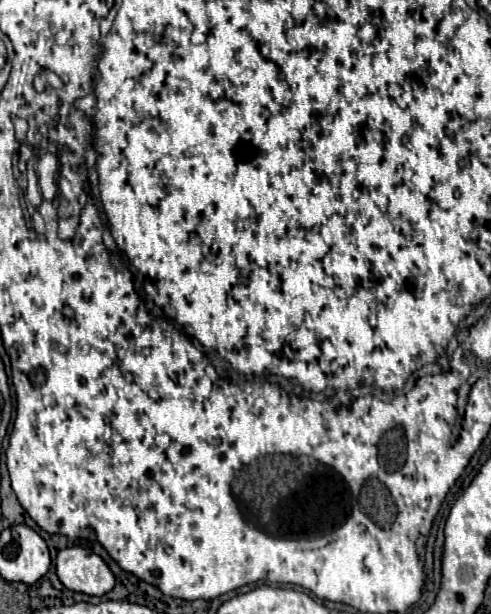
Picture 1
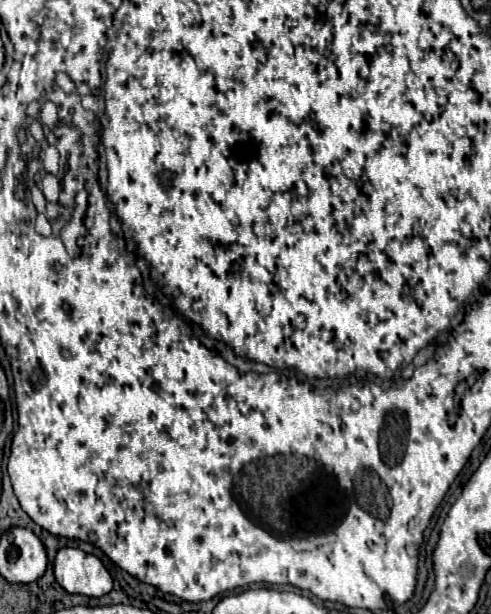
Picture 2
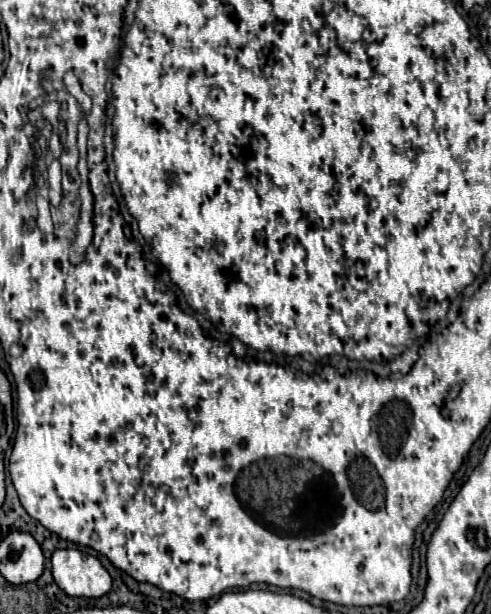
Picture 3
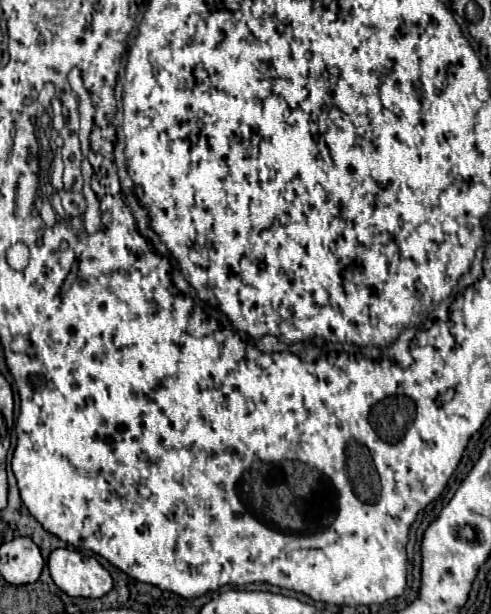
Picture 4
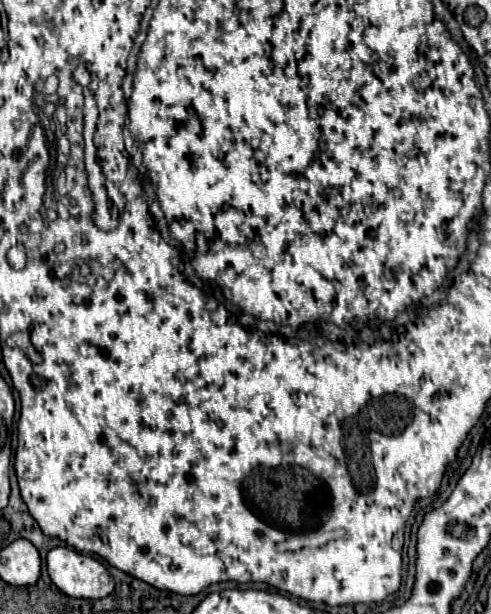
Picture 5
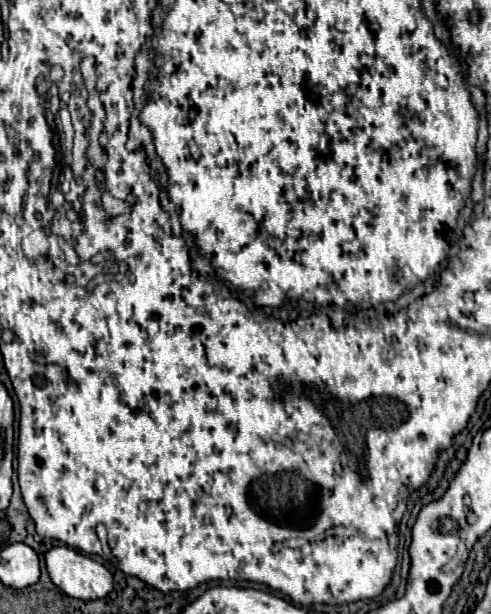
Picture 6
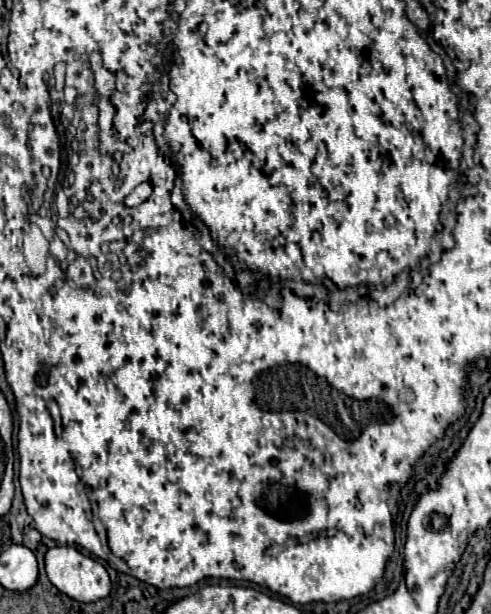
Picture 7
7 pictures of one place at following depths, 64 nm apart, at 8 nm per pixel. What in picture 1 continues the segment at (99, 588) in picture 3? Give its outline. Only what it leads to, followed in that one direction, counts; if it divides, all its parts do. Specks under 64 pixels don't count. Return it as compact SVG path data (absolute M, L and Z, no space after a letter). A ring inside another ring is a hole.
M80 546L58 552L56 574L68 590L88 596L104 596L114 588L114 576L106 562L98 554Z

